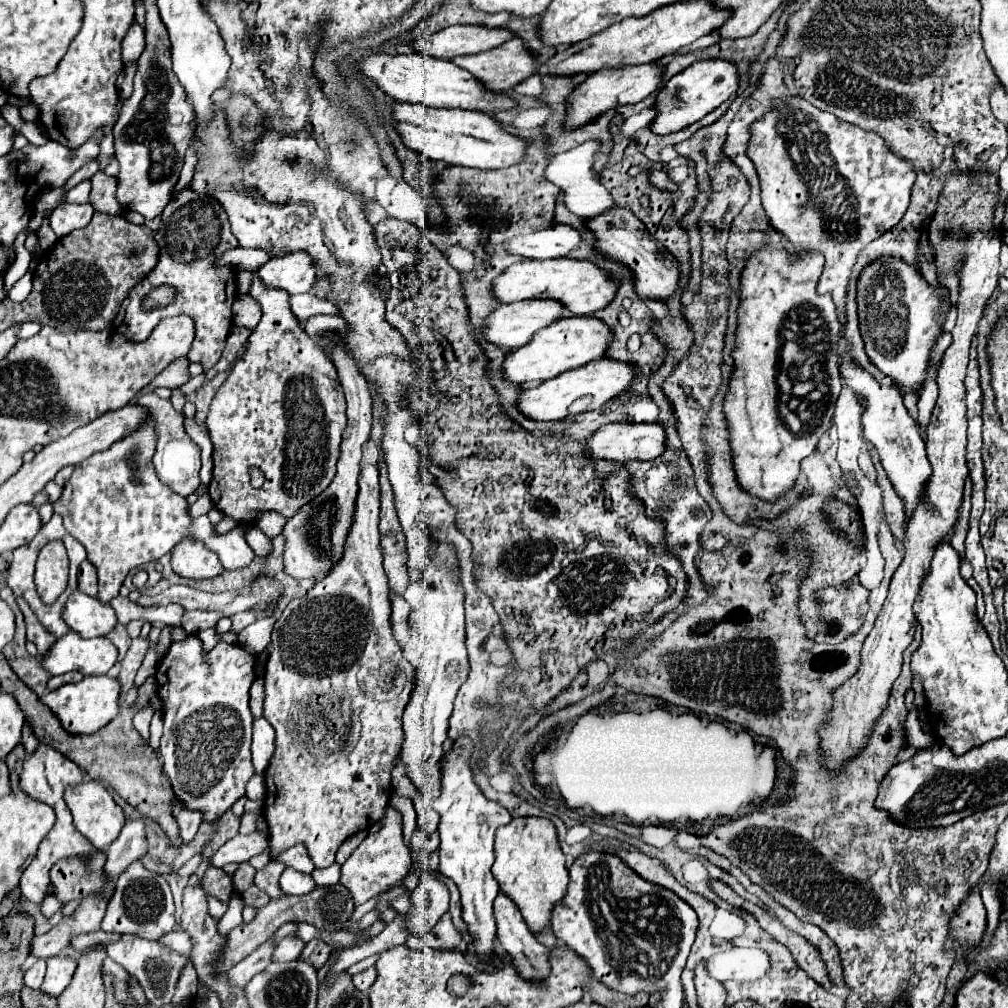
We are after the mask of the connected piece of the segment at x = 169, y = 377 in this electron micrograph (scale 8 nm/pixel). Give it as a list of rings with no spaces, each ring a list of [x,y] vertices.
[[[180,358],[180,360],[174,360],[162,374],[158,374],[152,382],[146,385],[142,390],[129,402],[131,405],[138,404],[138,397],[147,392],[151,392],[156,386],[164,386],[164,388],[178,388],[182,386],[184,382],[190,380],[188,376],[188,358]]]

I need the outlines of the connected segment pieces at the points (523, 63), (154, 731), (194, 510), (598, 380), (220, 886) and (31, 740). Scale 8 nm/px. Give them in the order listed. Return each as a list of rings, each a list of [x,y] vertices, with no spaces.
[[[512,38],[488,52],[472,56],[456,56],[454,64],[468,70],[490,92],[508,92],[518,82],[534,74],[536,60],[524,48],[522,40]]]
[[[156,713],[150,723],[150,742],[149,745],[154,748],[154,750],[159,751],[160,739],[163,732],[163,721],[162,715]]]
[[[198,499],[192,506],[188,506],[188,514],[192,516],[192,518],[199,517],[201,515],[207,514],[213,507],[213,503],[211,499]]]
[[[600,358],[586,366],[574,368],[570,372],[562,372],[550,380],[544,380],[534,388],[524,390],[516,400],[516,408],[520,414],[524,414],[526,418],[530,418],[534,422],[562,420],[570,414],[580,414],[580,412],[600,408],[602,404],[606,404],[608,400],[612,400],[620,392],[624,392],[630,386],[630,382],[634,380],[634,376],[636,376],[634,364],[622,364],[618,360]]]
[[[208,868],[208,872],[202,878],[202,888],[204,892],[220,898],[220,900],[230,900],[232,894],[232,876],[224,874],[220,868]]]
[[[26,724],[26,728],[22,730],[22,746],[28,754],[32,754],[38,748],[38,738],[34,736],[34,732],[30,732],[30,726]]]

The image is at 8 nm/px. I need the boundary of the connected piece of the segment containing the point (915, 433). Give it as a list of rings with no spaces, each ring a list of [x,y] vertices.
[[[846,350],[840,354],[842,362],[840,362],[840,372],[842,378],[846,380],[846,384],[860,392],[866,398],[866,410],[862,414],[862,426],[864,426],[864,436],[876,446],[878,454],[880,454],[880,462],[882,468],[886,470],[896,494],[902,498],[904,502],[904,524],[908,524],[908,520],[912,518],[912,512],[918,508],[920,500],[922,500],[922,492],[926,488],[926,482],[930,478],[930,462],[926,458],[926,450],[924,450],[924,440],[920,438],[920,428],[916,424],[914,418],[910,418],[908,410],[902,404],[902,394],[898,392],[898,388],[894,386],[880,386],[866,370],[858,368],[850,356],[846,354]]]

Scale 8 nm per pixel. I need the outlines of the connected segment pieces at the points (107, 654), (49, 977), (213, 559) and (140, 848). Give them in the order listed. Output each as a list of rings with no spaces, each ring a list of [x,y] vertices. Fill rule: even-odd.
[[[68,632],[50,646],[40,662],[42,668],[52,676],[60,676],[72,670],[90,676],[106,674],[114,666],[116,658],[118,650],[108,638],[84,640],[82,636],[76,636],[76,632]]]
[[[58,956],[50,958],[40,992],[54,996],[54,998],[60,996],[64,992],[64,988],[70,984],[74,970],[76,970],[76,962],[72,958],[58,958]]]
[[[186,536],[172,548],[172,570],[182,578],[202,580],[220,576],[222,564],[216,552],[208,550],[196,538]]]
[[[142,818],[126,820],[126,826],[122,828],[118,840],[110,844],[108,860],[106,860],[106,872],[110,872],[110,880],[118,880],[118,874],[134,860],[140,860],[142,854],[148,850],[148,840],[144,832],[146,824]]]

